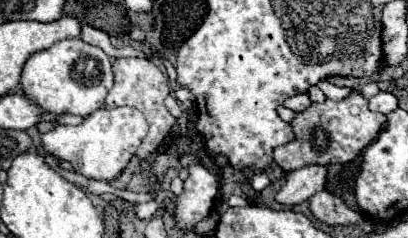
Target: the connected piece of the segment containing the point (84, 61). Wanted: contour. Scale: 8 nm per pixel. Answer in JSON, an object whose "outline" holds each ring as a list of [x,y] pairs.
{"outline":[[[64,39],[50,49],[34,53],[26,61],[20,87],[34,103],[50,113],[72,113],[86,117],[104,107],[104,99],[112,87],[110,57],[100,47],[88,45],[82,39]]]}

